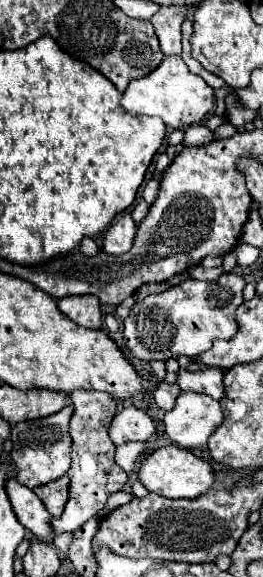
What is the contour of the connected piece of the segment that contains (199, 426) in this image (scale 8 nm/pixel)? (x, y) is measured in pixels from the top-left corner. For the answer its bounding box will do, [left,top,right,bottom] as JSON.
[165,393,223,447]

